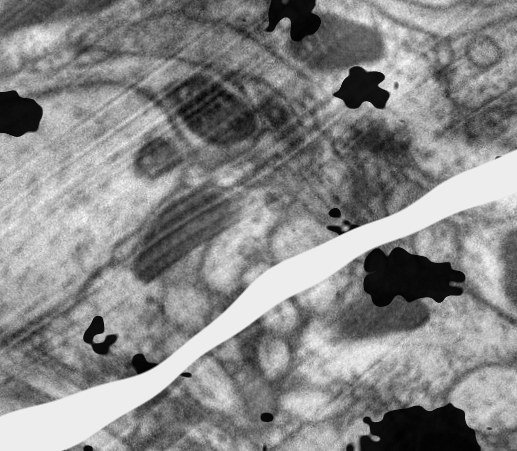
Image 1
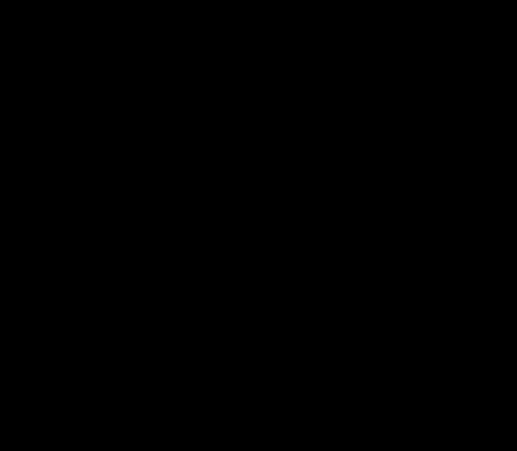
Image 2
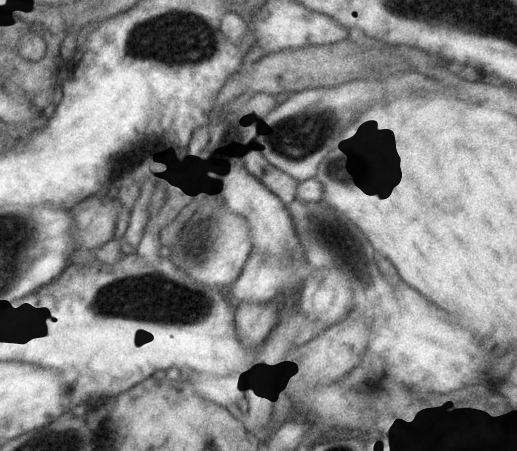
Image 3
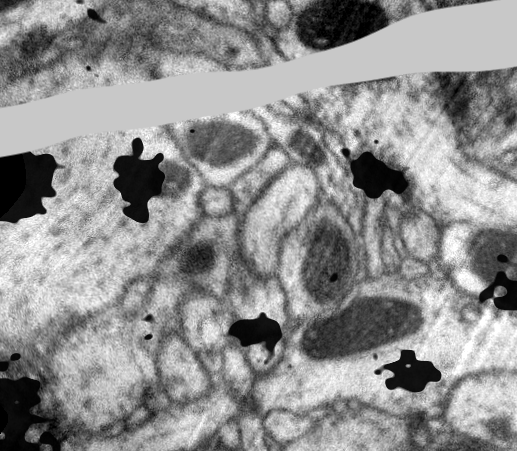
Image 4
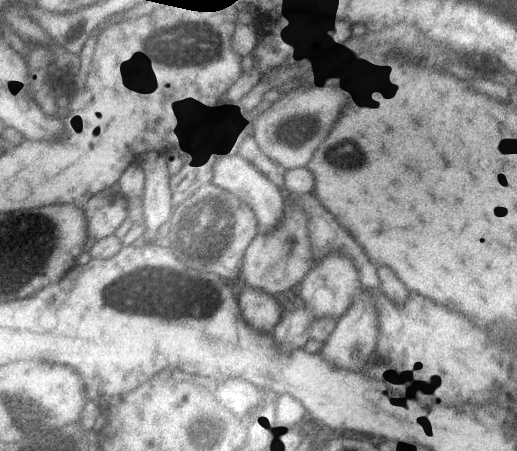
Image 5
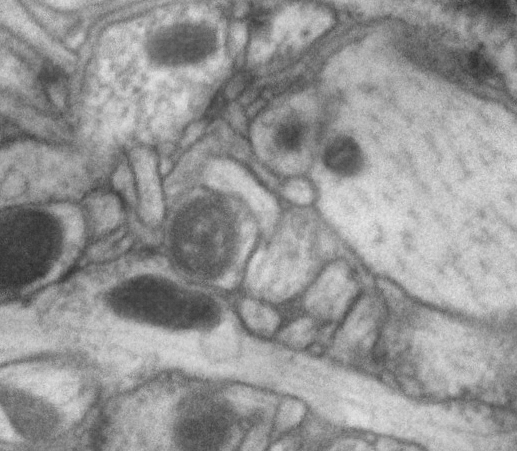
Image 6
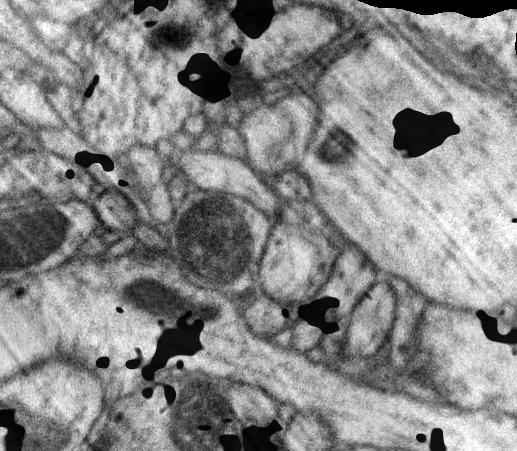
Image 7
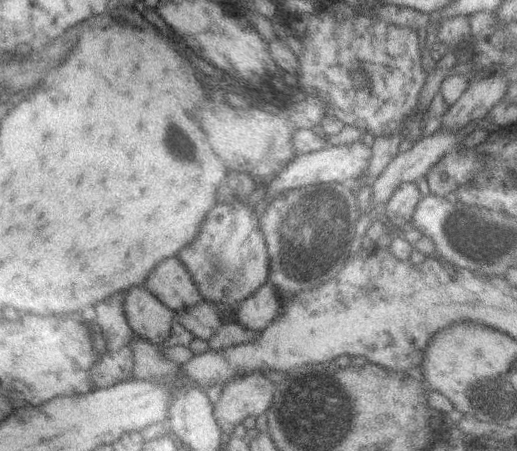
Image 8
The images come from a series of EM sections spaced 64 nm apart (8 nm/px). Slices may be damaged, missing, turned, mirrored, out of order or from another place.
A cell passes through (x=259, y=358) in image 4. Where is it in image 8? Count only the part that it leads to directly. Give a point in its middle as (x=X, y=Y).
(x=255, y=313)

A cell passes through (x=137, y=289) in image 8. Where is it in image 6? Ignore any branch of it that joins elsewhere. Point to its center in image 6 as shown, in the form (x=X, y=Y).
(x=359, y=334)

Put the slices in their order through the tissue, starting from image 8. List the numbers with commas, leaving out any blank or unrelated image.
8, 7, 6, 5, 4, 3, 1

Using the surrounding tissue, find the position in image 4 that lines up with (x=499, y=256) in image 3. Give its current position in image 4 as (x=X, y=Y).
(x=7, y=266)

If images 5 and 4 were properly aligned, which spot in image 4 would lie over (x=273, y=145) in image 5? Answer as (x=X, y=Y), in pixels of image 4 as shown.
(x=249, y=156)

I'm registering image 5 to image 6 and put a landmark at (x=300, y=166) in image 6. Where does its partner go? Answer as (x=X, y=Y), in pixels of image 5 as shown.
(x=298, y=158)

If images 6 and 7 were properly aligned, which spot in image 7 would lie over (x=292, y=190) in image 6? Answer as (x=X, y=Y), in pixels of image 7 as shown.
(x=291, y=186)

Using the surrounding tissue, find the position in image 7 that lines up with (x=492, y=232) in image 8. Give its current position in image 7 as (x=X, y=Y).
(x=15, y=234)

